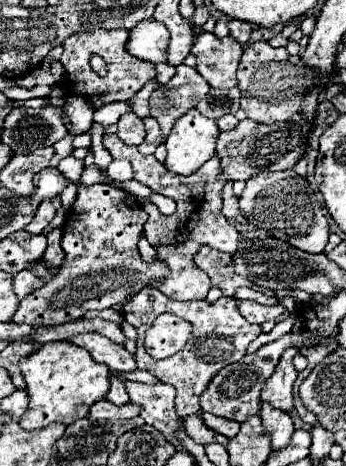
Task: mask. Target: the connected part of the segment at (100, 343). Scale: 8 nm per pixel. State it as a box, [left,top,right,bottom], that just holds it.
[69,332,137,372]

